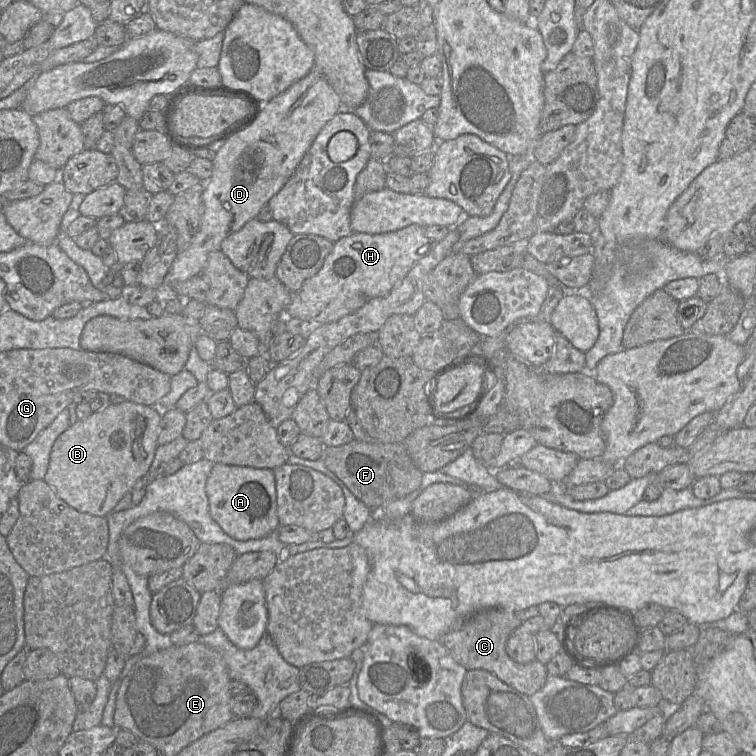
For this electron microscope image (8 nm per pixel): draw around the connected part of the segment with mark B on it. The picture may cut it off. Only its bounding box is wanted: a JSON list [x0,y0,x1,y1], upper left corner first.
[44,401,163,516]

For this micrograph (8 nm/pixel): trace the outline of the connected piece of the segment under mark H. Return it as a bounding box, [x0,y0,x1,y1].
[285,224,435,324]

